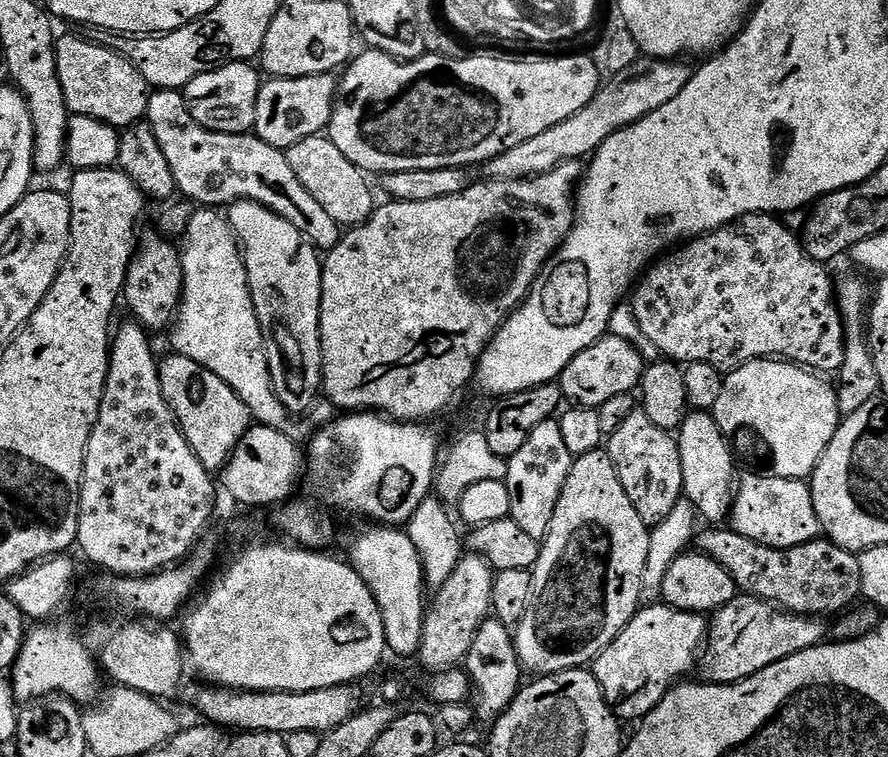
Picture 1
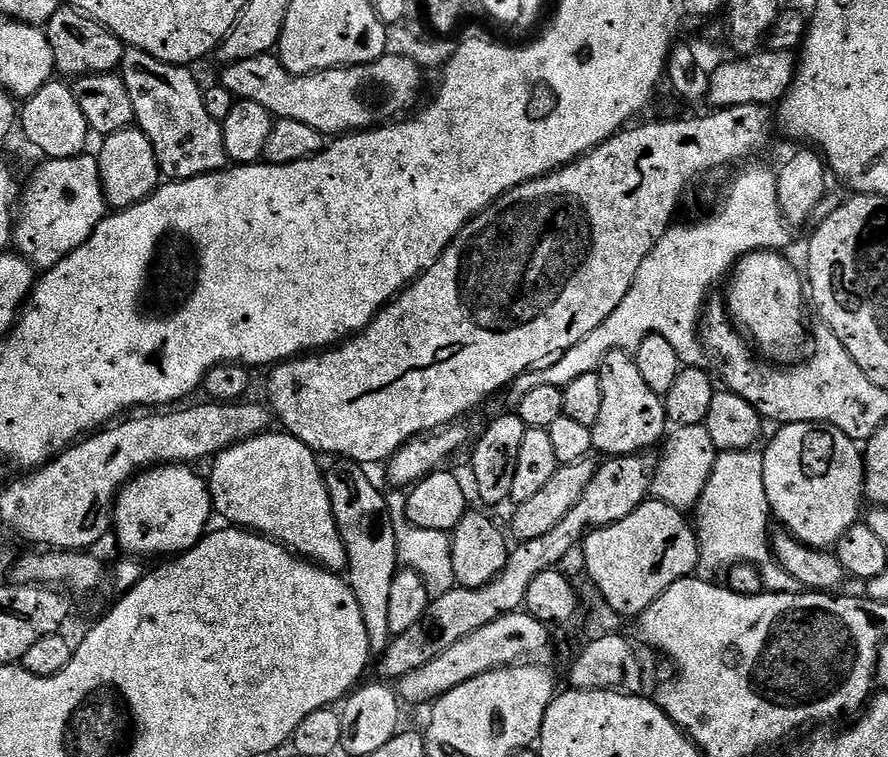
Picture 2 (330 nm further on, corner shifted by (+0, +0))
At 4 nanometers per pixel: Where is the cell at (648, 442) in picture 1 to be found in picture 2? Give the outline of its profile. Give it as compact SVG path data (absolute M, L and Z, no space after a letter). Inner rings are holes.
M611 352L606 354L599 373L602 406L598 410L598 422L594 422L591 428L593 449L597 453L605 452L603 455L608 458L633 456L636 452L655 449L666 436L664 402L654 390L650 390L650 386L646 386L642 374L638 374L635 359L626 352Z

